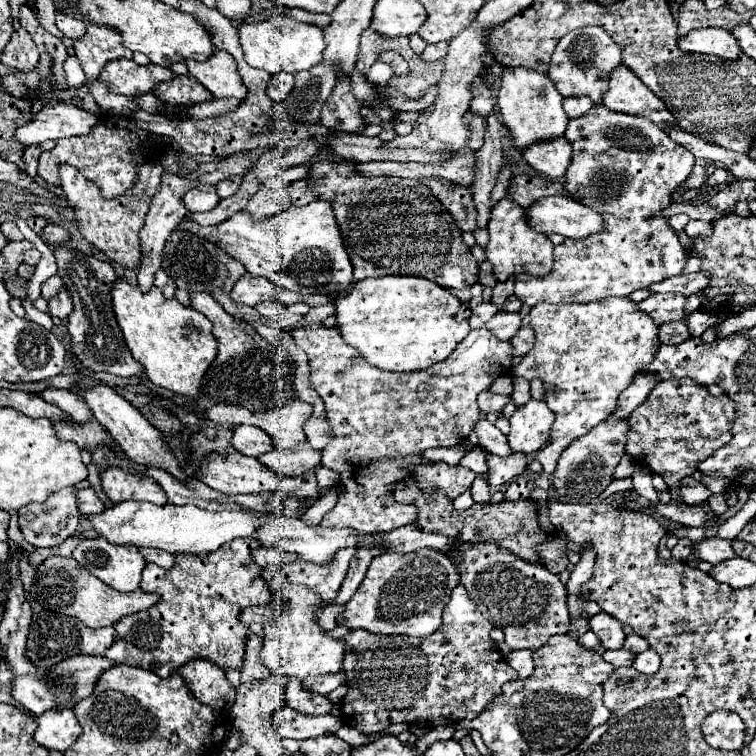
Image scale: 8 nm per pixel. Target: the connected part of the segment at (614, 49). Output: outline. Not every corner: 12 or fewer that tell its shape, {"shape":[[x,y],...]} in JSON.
{"shape":[[602,27],[558,41],[548,75],[562,97],[602,105],[622,65]]}

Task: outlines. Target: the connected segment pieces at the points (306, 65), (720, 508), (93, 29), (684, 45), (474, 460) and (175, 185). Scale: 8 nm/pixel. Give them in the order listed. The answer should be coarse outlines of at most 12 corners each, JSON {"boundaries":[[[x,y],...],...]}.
{"boundaries":[[[272,17],[238,31],[246,63],[292,75],[322,61],[320,27]],[[713,494],[708,503],[711,511],[719,516],[728,505],[723,494]],[[86,23],[74,39],[86,79],[114,59],[128,59],[122,33]],[[696,29],[678,39],[688,53],[738,59],[742,49],[726,29]],[[474,447],[460,465],[486,475],[486,451]],[[162,173],[140,231],[138,285],[148,291],[168,235],[186,217],[182,195],[198,181]]]}

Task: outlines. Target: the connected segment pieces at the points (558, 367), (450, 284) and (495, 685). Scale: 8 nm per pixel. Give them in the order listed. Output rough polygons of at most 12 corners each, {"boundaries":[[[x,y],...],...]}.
{"boundaries":[[[626,297],[534,305],[514,375],[542,379],[562,449],[616,409],[654,361],[654,319]],[[318,151],[354,283],[416,275],[462,303],[478,261],[416,179]],[[458,585],[426,639],[344,637],[342,721],[474,719],[518,679]]]}

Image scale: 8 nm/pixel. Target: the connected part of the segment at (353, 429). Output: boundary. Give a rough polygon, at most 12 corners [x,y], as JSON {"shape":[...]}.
{"shape":[[338,327],[292,329],[326,405],[326,527],[416,521],[392,485],[462,443],[512,347],[472,329],[442,363],[370,365]]}

